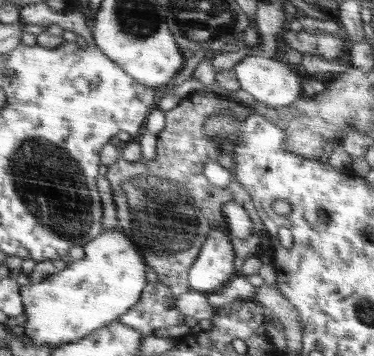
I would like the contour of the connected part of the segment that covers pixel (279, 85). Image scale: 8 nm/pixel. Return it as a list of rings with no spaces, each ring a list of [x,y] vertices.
[[[247,55],[233,70],[239,88],[266,106],[280,108],[302,97],[301,75],[289,63]]]

